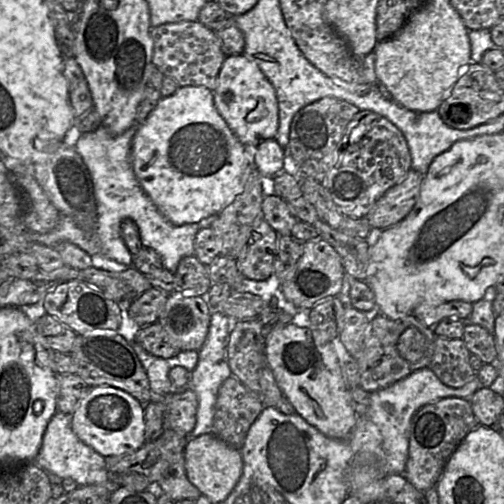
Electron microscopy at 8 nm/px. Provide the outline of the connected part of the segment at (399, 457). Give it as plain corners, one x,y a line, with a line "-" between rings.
430,367
414,371
394,384
374,391
370,396
370,405
365,415
357,420
353,429
351,447
353,452
376,453
380,461
380,471
384,475
403,474
408,459
410,429
412,418
423,406
446,397
465,398
470,401
473,393
482,388
474,371
474,378
461,388
445,385

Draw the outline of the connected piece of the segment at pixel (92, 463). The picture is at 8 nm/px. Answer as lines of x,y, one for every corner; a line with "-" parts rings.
56,412
49,421
43,435
41,448
34,463
60,478
71,478
79,486
113,484
112,474
107,470
105,458
81,441
72,429
72,415

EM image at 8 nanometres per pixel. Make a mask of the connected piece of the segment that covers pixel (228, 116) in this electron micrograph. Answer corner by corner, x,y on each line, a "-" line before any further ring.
244,54
226,56
213,96
217,111
241,143
256,148
264,140
275,139
279,127
275,88
258,65

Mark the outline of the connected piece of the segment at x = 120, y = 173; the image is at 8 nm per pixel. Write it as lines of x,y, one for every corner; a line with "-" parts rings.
135,122
120,135
114,135
106,127
100,126
94,132
81,133
76,143
75,149
87,166
94,186
98,213
97,234
86,234
70,217
60,214
58,225
49,233
38,234
26,230
29,242
40,243
54,249
61,242
70,242
90,256
100,254
125,266
133,266
132,254
125,245
120,231
122,220
130,218
139,228
142,246
155,250
161,256
164,269
170,273
176,272
182,258
195,255
196,234
200,229
210,227
216,216
210,216
198,223
175,225
160,213
140,186
132,166
131,145
140,125

